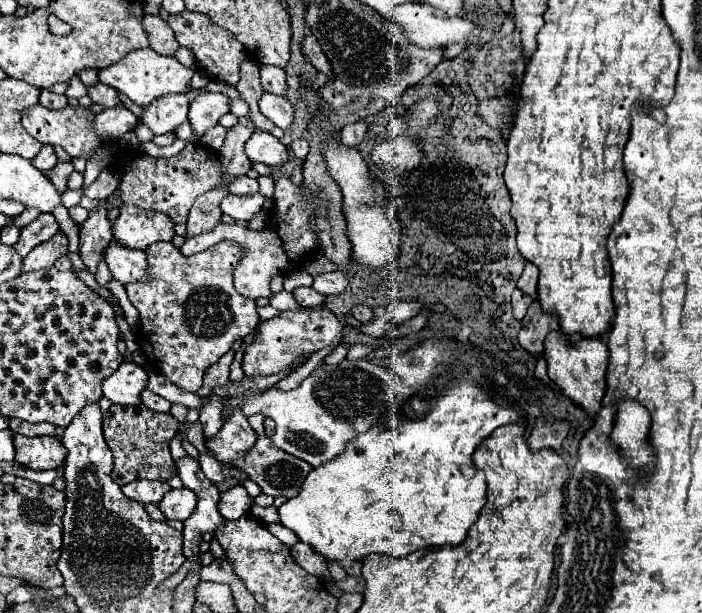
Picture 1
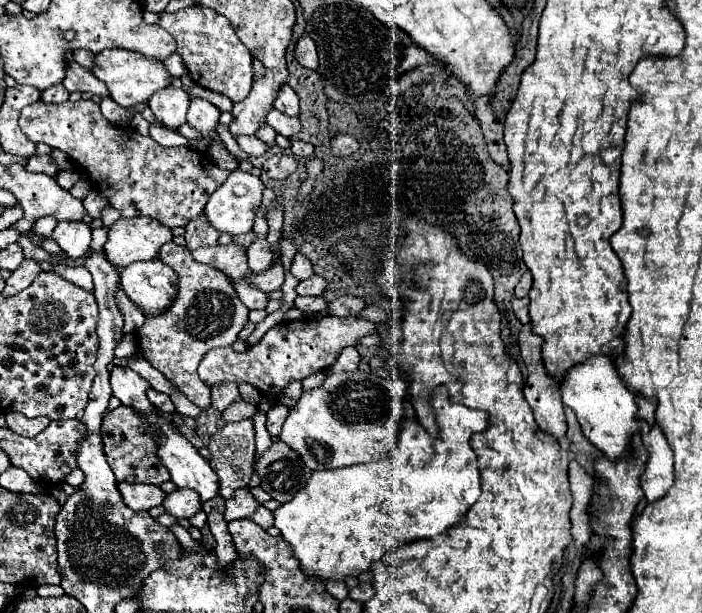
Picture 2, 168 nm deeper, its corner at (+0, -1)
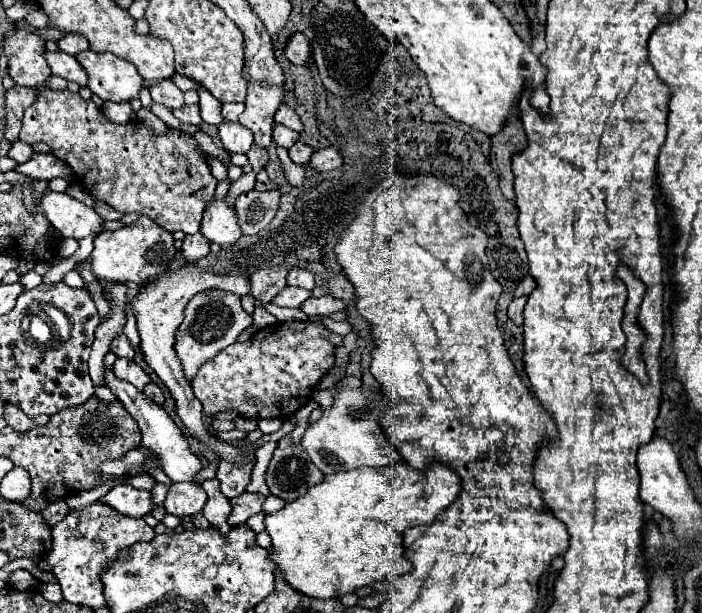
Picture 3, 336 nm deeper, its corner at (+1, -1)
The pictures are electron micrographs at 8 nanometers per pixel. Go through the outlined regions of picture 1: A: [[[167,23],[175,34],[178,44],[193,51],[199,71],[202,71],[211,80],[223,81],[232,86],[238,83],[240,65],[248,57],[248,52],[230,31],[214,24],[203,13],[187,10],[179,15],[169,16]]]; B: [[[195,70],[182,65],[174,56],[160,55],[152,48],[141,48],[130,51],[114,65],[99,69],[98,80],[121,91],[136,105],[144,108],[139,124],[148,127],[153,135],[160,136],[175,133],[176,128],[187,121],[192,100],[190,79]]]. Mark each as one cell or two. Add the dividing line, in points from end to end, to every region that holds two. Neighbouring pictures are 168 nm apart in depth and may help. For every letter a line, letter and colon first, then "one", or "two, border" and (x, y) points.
A: one
B: two, border (189, 94), (168, 93), (153, 100), (144, 108)

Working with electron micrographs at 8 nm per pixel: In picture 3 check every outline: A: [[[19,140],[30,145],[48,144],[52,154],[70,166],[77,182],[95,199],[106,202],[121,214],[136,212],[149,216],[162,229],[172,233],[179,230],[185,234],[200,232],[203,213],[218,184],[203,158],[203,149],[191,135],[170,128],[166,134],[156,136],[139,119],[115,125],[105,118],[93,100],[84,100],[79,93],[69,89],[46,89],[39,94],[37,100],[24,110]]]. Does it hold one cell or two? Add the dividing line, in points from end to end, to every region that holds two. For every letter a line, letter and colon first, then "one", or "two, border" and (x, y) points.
A: one

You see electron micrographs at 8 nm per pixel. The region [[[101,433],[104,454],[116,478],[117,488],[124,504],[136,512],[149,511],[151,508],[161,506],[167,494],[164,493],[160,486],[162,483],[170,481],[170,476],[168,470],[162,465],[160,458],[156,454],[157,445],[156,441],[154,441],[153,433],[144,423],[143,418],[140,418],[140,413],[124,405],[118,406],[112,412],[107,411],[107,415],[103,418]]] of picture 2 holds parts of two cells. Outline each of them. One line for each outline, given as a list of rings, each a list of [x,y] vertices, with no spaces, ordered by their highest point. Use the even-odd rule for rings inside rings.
[[[118,406],[112,412],[107,411],[101,427],[103,450],[117,483],[129,482],[161,486],[170,481],[169,472],[156,454],[157,445],[151,429],[140,418],[140,413],[129,406]]]
[[[119,482],[117,488],[124,504],[136,512],[149,511],[161,506],[167,495],[160,486],[153,484]]]

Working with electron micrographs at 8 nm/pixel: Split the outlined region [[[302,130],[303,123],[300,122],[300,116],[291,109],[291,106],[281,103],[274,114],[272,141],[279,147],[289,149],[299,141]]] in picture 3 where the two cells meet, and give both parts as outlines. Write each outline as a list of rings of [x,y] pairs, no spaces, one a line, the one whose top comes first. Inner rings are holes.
[[[281,103],[275,111],[274,123],[284,124],[284,126],[288,126],[297,133],[301,133],[303,130],[303,123],[300,122],[300,116],[296,114],[295,110],[291,109],[291,106],[285,103]]]
[[[274,123],[272,129],[272,141],[277,146],[282,146],[283,148],[289,149],[295,142],[299,141],[300,133],[291,130],[288,126],[284,124]]]

